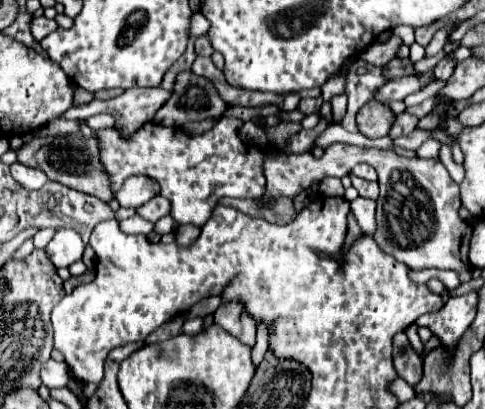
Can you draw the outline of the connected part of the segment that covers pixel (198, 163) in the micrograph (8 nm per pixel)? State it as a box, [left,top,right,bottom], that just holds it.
[95,118,277,226]

